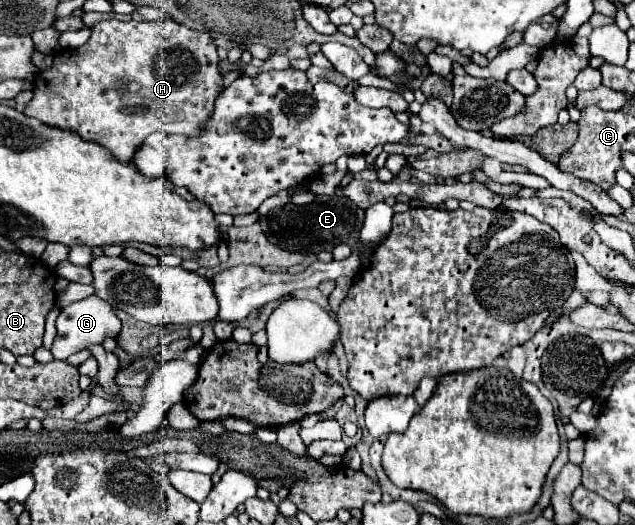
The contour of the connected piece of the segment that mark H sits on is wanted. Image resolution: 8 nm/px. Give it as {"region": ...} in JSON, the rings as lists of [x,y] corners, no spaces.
{"region":[[[103,20],[91,28],[91,38],[83,46],[55,54],[53,68],[37,74],[33,100],[27,108],[23,108],[23,112],[49,126],[73,130],[85,140],[111,150],[117,160],[131,162],[135,150],[153,132],[201,132],[201,122],[211,116],[215,98],[223,90],[223,78],[217,70],[217,62],[219,58],[211,36],[191,30],[175,20]]]}

